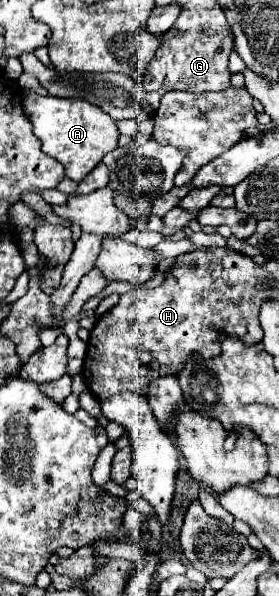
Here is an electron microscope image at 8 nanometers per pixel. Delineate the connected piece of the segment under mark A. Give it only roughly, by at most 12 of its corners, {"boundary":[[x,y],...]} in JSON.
{"boundary":[[23,97],[43,153],[83,181],[117,147],[115,119],[81,99]]}

